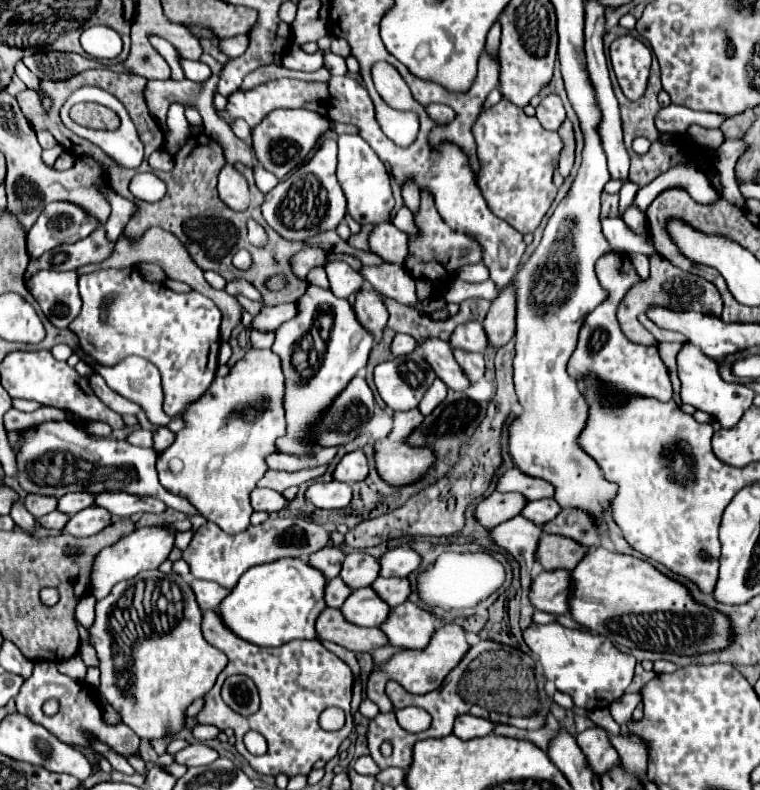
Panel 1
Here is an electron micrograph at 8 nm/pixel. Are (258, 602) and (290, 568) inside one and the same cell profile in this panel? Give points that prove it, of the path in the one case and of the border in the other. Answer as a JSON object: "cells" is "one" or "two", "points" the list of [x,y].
{"cells":"one","points":[[275,583]]}

